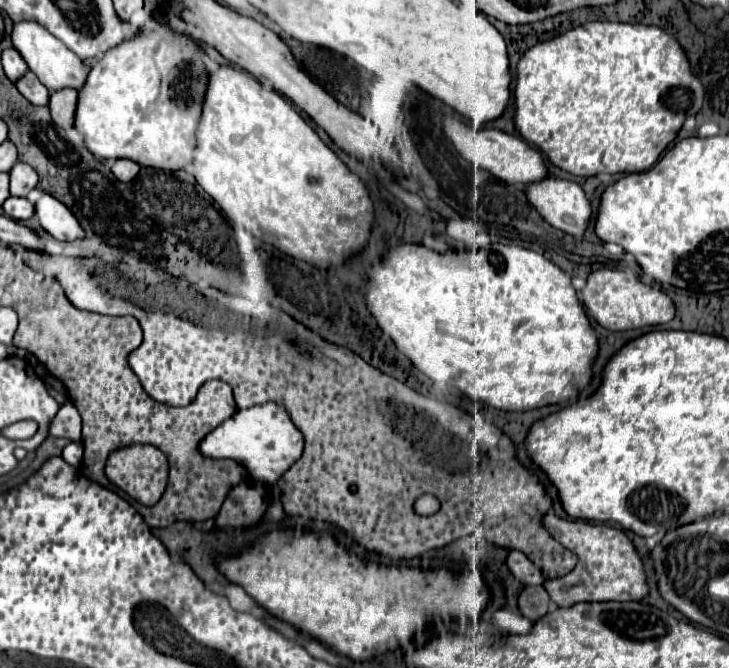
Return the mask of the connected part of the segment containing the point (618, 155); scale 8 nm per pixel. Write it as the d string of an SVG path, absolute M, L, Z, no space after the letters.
M587 22L583 26L577 26L549 42L535 44L525 52L525 56L517 64L515 72L515 126L523 134L523 138L531 144L535 144L557 168L567 170L575 176L595 176L601 172L609 174L631 174L631 172L645 172L649 170L659 156L667 150L667 146L677 138L683 122L687 116L695 116L705 100L705 88L701 80L693 74L689 58L679 44L679 40L673 34L667 34L659 26L645 26L645 24L621 24L621 22Z

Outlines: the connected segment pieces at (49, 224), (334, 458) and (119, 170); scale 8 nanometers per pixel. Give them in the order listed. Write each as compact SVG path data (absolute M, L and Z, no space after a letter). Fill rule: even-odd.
M43 194L35 202L35 216L39 218L41 226L57 240L79 240L85 238L83 228L77 224L77 218L49 194Z
M21 248L15 252L21 256L29 270L41 272L41 276L55 276L65 288L67 298L77 308L109 316L131 314L139 320L145 338L141 350L129 354L127 362L129 368L139 376L145 392L157 402L169 406L187 406L195 400L199 386L203 386L207 380L227 380L227 384L233 388L239 408L249 408L267 400L281 402L287 408L293 424L305 436L303 456L277 482L277 486L271 488L273 498L281 500L289 516L305 516L317 522L337 524L339 528L355 536L355 542L359 542L363 548L379 552L391 560L419 556L421 552L469 536L477 528L473 516L481 516L481 506L485 506L483 498L489 496L487 492L475 494L471 488L471 418L467 412L413 392L409 386L367 364L349 348L323 340L319 334L311 332L289 314L273 310L273 306L263 306L259 308L259 314L255 314L249 302L227 296L213 288L201 290L197 284L193 286L191 296L189 282L173 276L163 276L145 262L139 262L135 272L135 266L105 264L99 258L73 260L65 256L41 256L39 252L27 252ZM425 492L431 492L439 500L443 498L441 510L429 518L421 518L413 512L415 498Z
M115 160L111 170L117 176L117 180L131 182L137 176L137 172L139 172L139 164L133 162L133 160Z

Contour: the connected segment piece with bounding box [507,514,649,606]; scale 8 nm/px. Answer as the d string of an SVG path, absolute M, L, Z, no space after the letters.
M555 514L545 516L547 530L565 544L571 552L577 552L579 562L575 570L561 578L545 578L539 568L535 568L527 556L522 552L511 550L507 556L507 566L513 572L513 576L523 584L533 586L545 586L551 600L557 606L573 606L577 602L641 602L649 594L649 584L643 570L643 560L639 558L637 548L633 546L631 538L625 534L625 530L619 530L609 524L593 524L583 520L565 520L557 518Z

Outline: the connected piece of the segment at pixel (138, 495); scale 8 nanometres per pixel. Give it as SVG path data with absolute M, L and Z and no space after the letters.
M137 444L127 450L119 450L119 466L111 466L111 456L105 466L105 476L117 488L121 488L129 496L133 496L143 506L153 506L161 498L165 484L167 484L167 472L169 472L169 466L167 466L165 454L161 450L157 450L153 446L145 446L145 444Z

